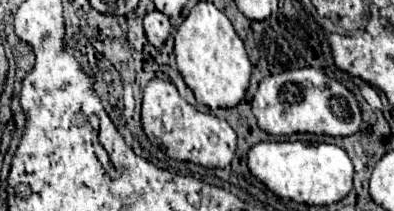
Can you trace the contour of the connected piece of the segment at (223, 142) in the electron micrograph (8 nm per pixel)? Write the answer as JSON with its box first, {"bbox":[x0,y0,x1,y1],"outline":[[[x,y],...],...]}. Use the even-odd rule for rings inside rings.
{"bbox":[142,79,236,167],"outline":[[[152,79],[144,87],[142,127],[148,141],[164,149],[164,153],[176,161],[192,161],[202,167],[226,167],[236,151],[236,133],[224,119],[200,113],[180,97],[172,83],[162,79]]]}

